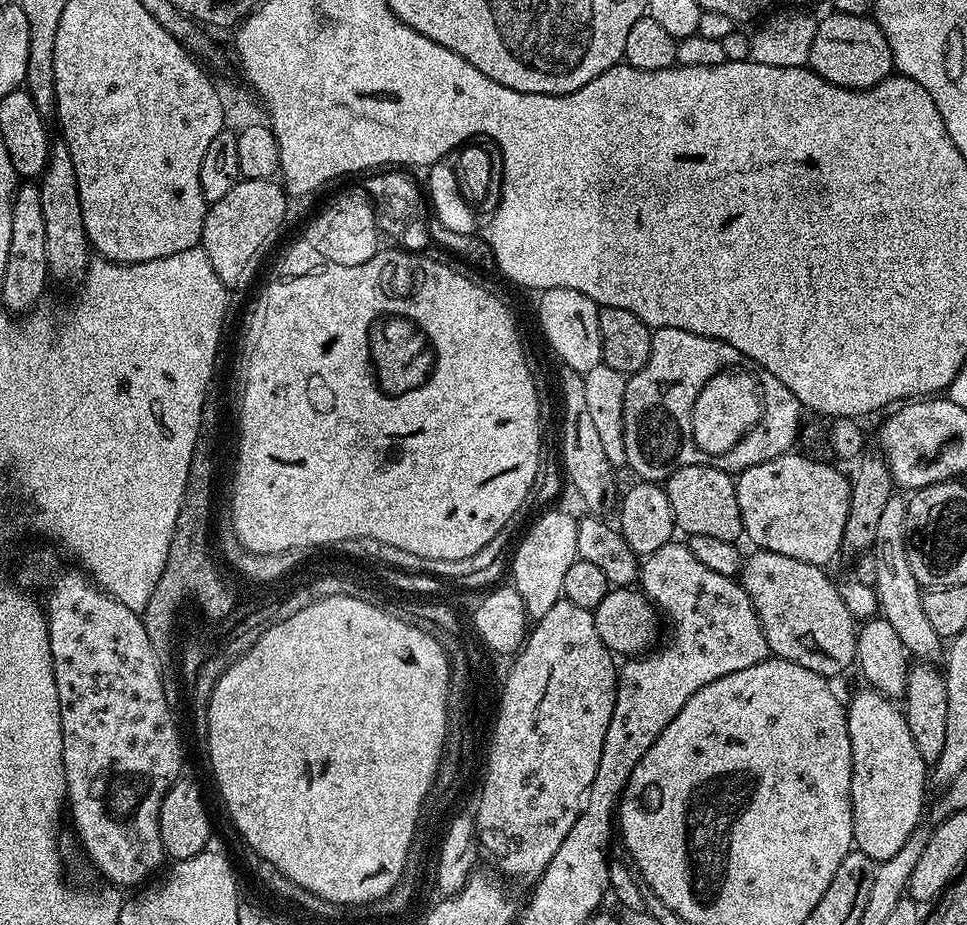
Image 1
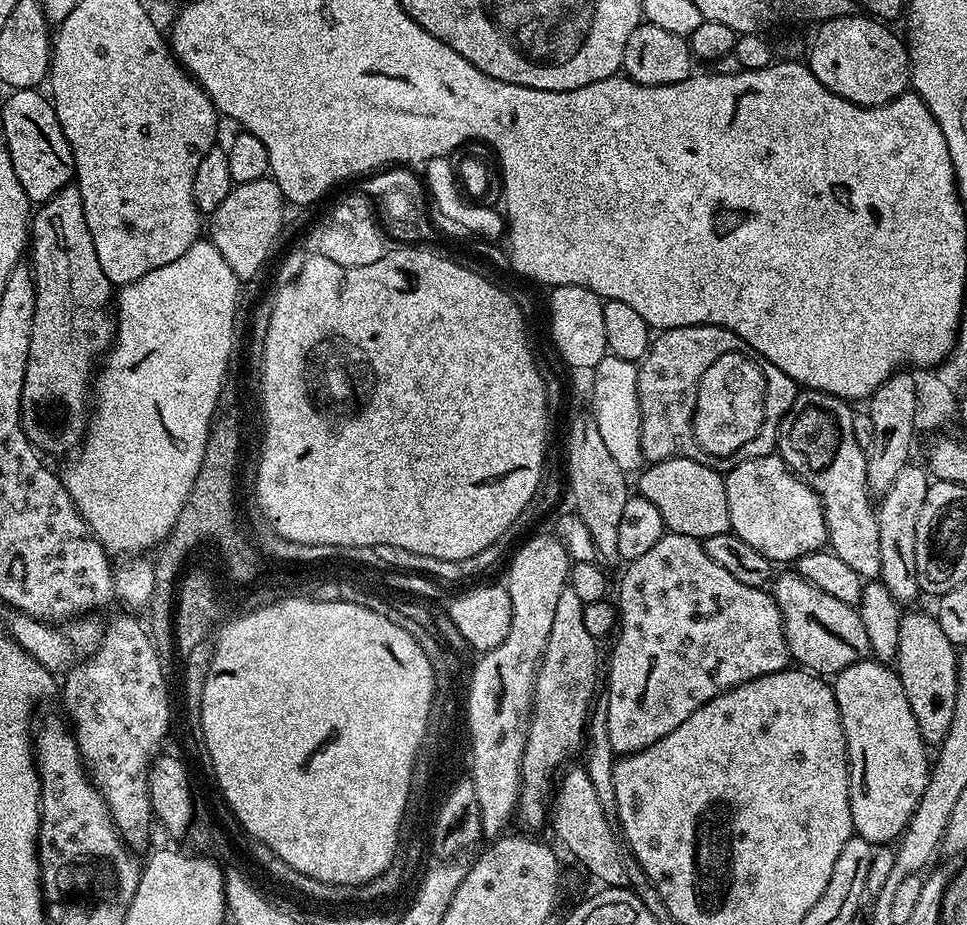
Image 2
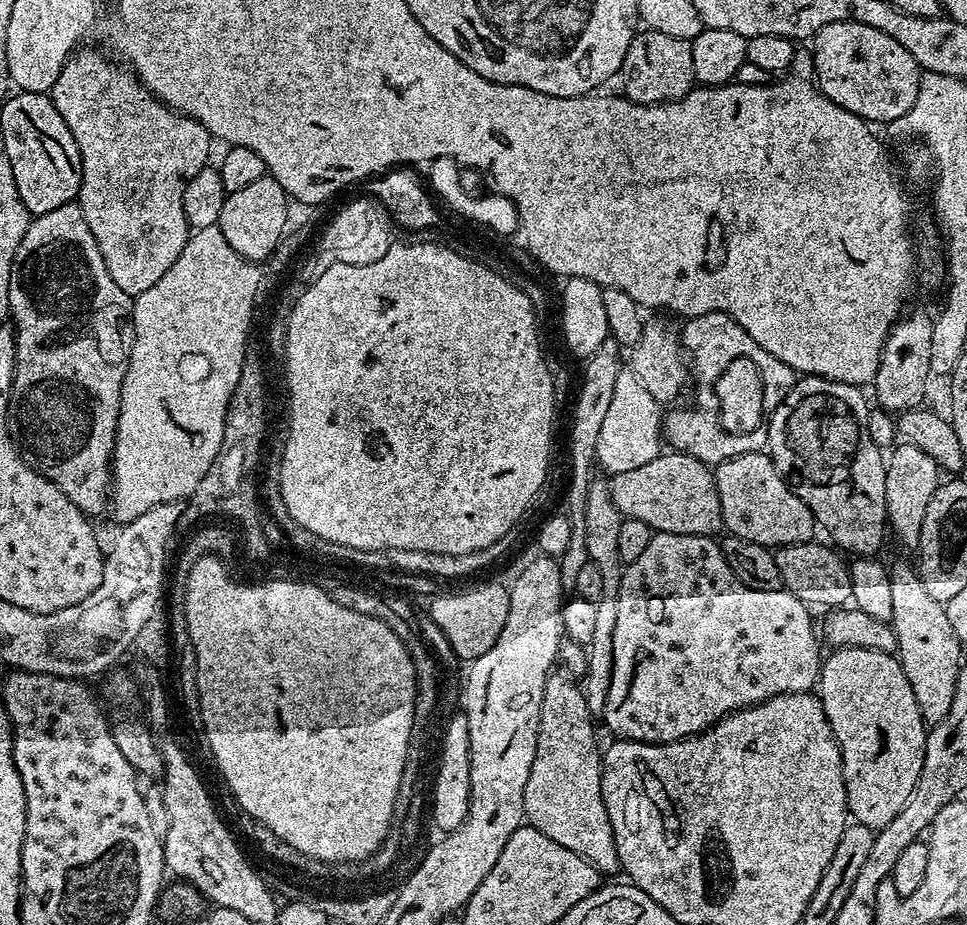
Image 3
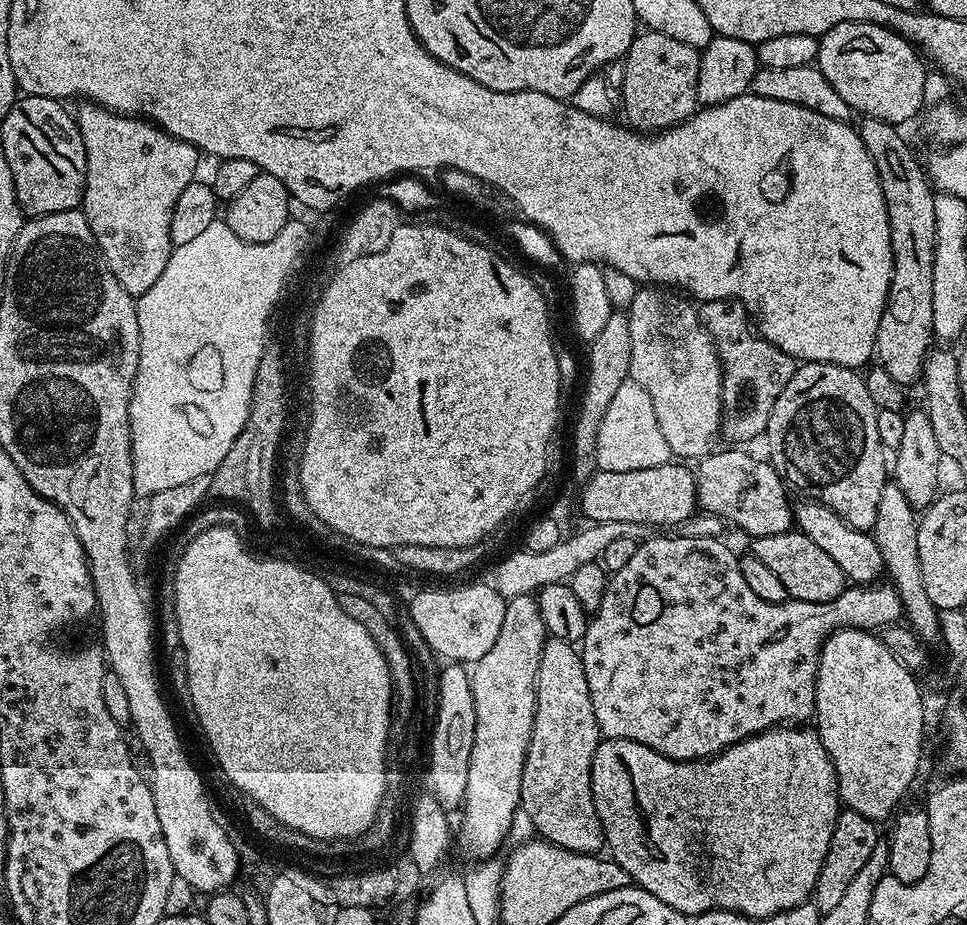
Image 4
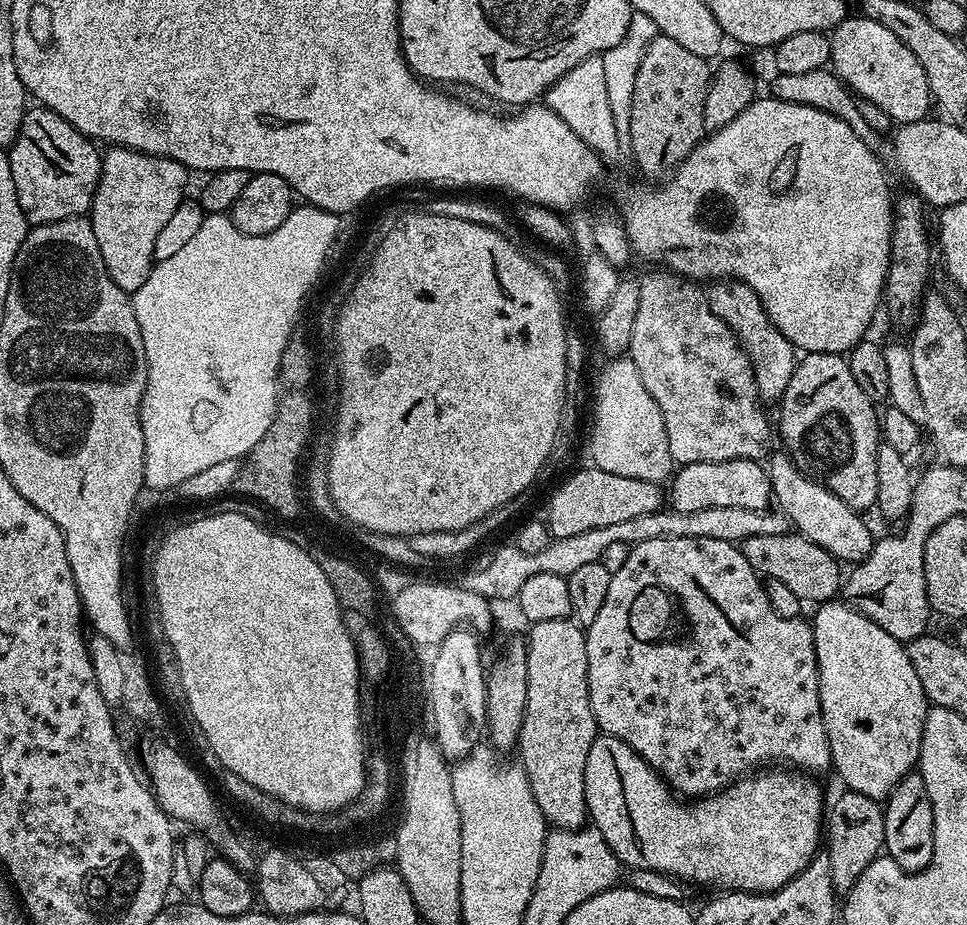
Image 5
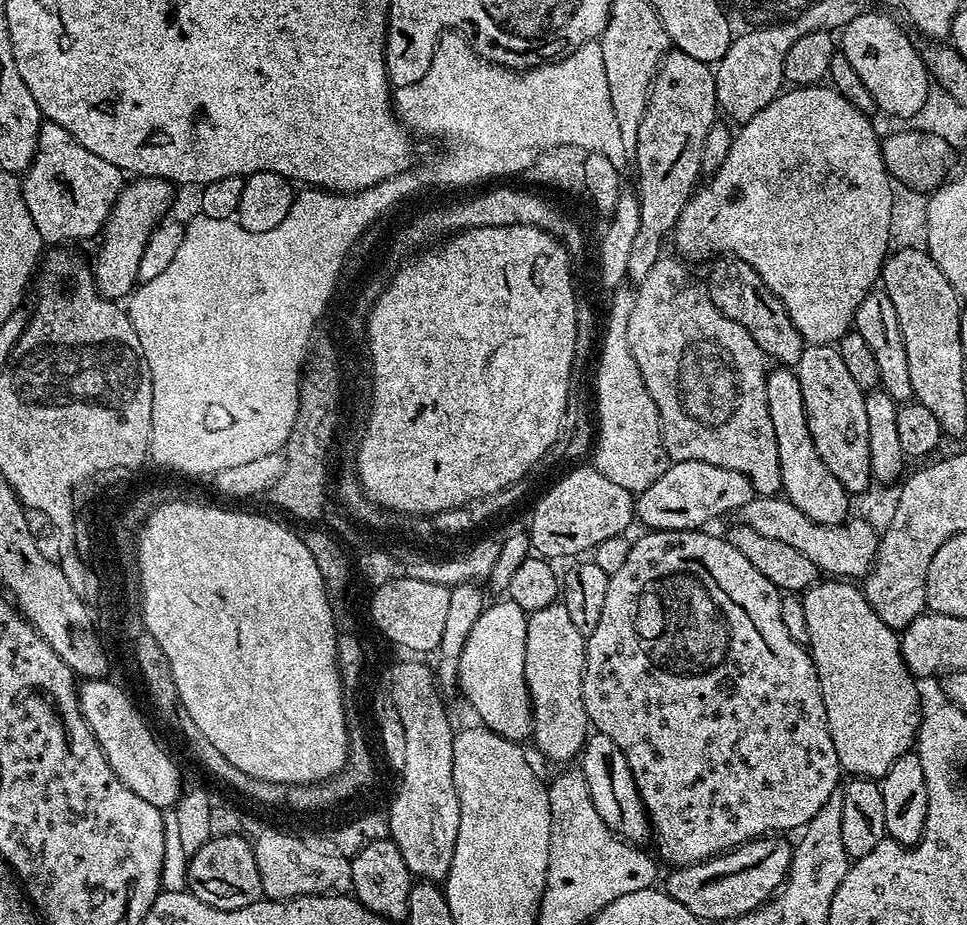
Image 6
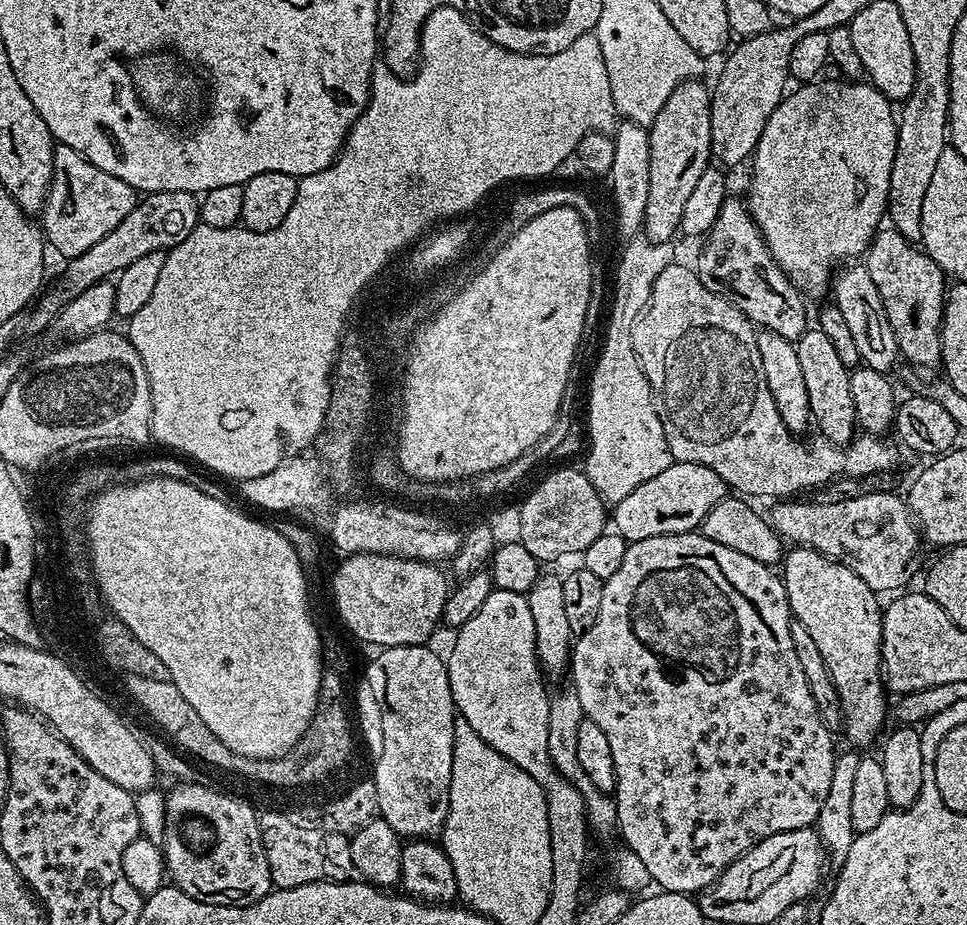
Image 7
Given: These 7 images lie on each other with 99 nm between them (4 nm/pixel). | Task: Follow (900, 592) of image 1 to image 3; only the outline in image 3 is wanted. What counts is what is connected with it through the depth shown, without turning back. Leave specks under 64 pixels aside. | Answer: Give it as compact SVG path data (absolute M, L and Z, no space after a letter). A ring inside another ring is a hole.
M900 442L891 449L886 460L886 510L888 528L904 548L919 549L922 534L922 518L926 518L926 506L934 498L942 483L942 471L934 458L924 453L919 446Z

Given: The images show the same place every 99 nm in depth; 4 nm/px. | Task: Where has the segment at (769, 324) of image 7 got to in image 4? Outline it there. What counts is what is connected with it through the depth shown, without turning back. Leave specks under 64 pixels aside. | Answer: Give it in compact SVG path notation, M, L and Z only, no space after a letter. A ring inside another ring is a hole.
M705 300L699 305L698 311L702 326L710 334L716 344L716 352L720 355L725 389L753 388L756 391L756 420L748 412L740 412L737 416L729 415L722 424L723 439L728 439L728 442L752 440L756 436L756 424L760 430L767 429L770 410L774 410L778 394L786 390L786 382L794 378L798 361L764 339L754 327L750 314L737 300Z

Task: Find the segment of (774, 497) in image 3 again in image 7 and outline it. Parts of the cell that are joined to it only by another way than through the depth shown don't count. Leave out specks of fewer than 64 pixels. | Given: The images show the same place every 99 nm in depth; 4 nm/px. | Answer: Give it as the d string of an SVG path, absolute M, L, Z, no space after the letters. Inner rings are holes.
M673 462L662 474L642 482L638 490L626 494L614 506L614 528L625 540L641 540L655 536L677 536L683 532L697 531L703 525L706 514L718 506L730 489L710 466Z

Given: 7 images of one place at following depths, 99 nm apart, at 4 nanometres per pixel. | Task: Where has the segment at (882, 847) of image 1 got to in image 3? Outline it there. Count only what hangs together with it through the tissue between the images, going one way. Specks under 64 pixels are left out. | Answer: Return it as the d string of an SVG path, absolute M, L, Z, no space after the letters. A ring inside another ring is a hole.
M838 648L831 654L833 656L829 660L827 657L820 665L818 695L830 722L832 737L842 754L848 810L855 823L879 830L898 818L918 782L922 762L926 759L926 725L918 710L918 702L914 702L914 690L910 690L910 682L893 653Z

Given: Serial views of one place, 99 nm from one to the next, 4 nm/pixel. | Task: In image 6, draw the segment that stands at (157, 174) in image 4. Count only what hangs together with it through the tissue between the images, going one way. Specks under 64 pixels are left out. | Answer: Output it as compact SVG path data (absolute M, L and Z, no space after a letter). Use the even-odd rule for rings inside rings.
M141 176L125 183L120 197L108 215L99 237L100 249L94 260L96 289L108 300L117 302L131 297L138 284L138 262L142 262L142 250L146 250L146 242L150 234L160 225L161 220L169 215L168 207L172 204L174 185L170 180Z

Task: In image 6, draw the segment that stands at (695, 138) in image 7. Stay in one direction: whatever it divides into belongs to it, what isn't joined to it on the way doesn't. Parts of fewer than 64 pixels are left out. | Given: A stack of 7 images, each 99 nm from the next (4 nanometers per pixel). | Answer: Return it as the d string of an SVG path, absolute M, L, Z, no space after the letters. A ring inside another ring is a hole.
M675 50L667 51L652 79L648 91L648 104L645 106L645 113L642 114L641 125L638 126L637 152L634 159L637 180L634 191L640 203L640 225L638 234L630 246L630 259L626 261L628 280L633 285L640 284L642 278L646 278L646 274L653 268L654 262L662 259L660 247L667 236L669 239L681 210L686 206L701 179L702 146L706 146L706 134L710 134L717 120L715 71L709 65L698 62L698 58L690 58L690 54Z

